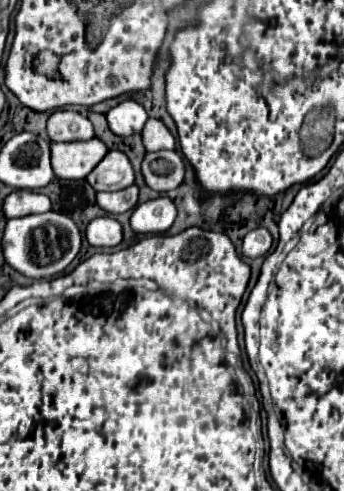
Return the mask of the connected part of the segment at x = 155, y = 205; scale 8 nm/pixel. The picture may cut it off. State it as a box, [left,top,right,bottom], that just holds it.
[132,197,176,233]

